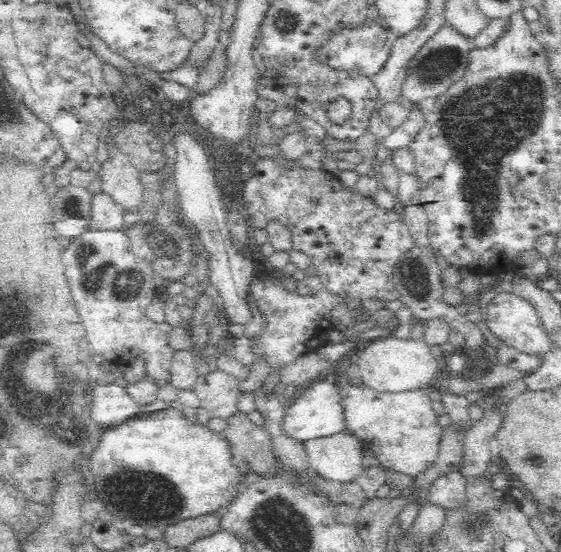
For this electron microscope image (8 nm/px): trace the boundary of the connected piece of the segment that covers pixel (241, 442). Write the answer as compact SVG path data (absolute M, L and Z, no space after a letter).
M241 413L228 420L223 436L233 459L241 459L248 471L259 475L260 479L273 481L287 475L287 469L291 469L291 466L279 460L271 436L263 426L256 426Z

